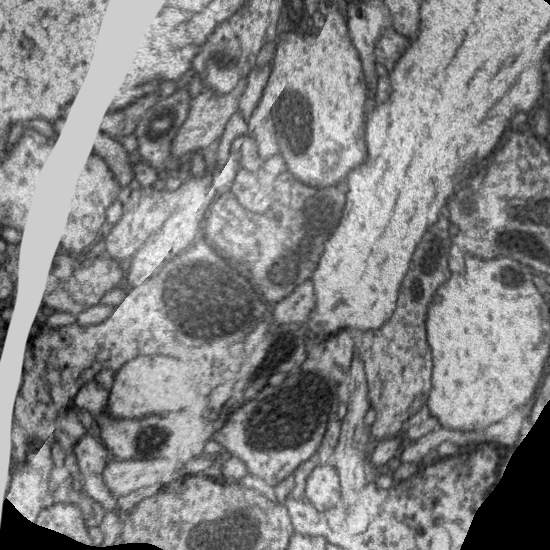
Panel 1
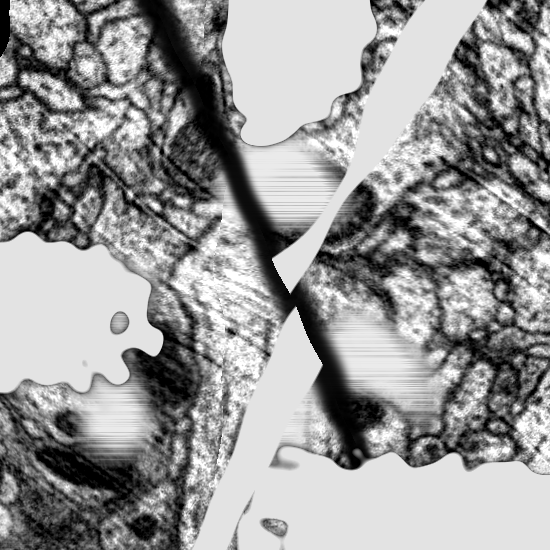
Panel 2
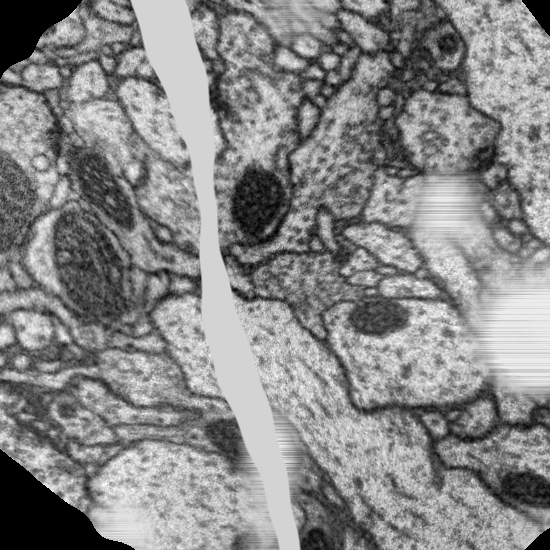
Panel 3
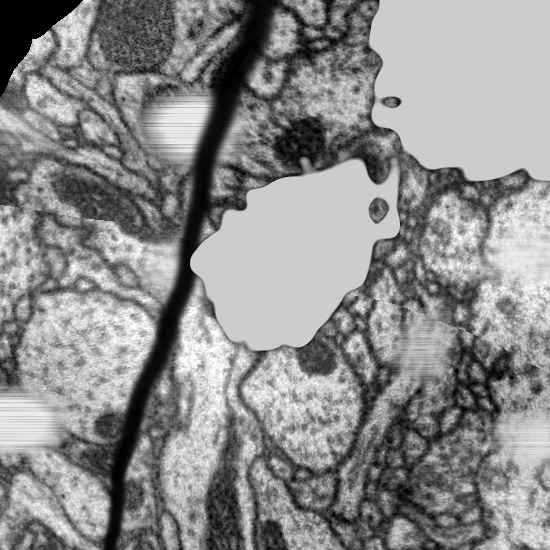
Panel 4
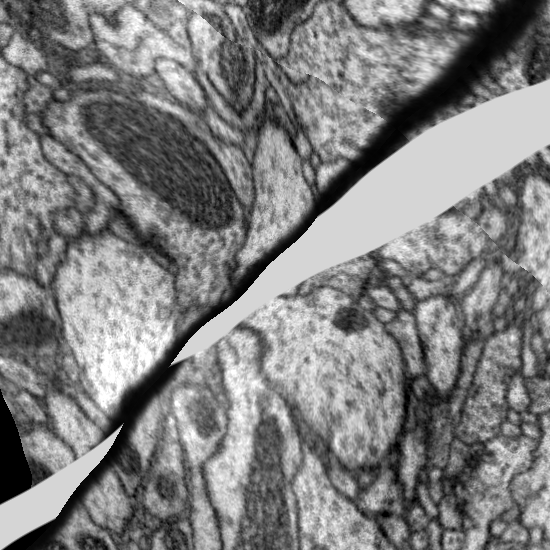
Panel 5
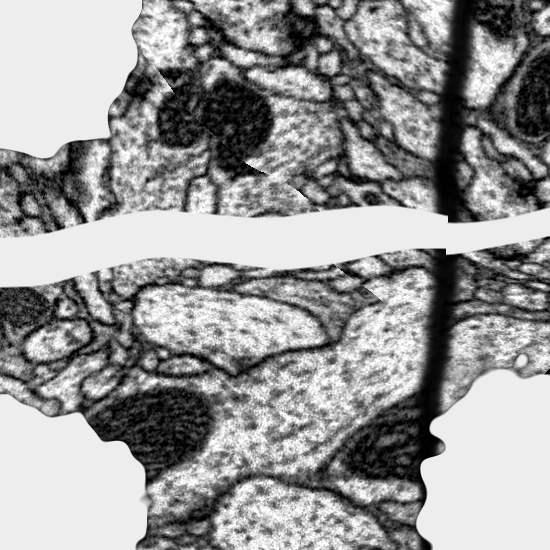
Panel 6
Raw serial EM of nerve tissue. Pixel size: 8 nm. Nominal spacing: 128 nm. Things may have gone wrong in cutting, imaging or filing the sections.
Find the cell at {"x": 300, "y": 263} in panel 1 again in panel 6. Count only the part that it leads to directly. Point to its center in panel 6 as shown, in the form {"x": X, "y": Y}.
{"x": 333, "y": 307}

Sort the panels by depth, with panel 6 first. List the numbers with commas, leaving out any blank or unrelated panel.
6, 5, 4, 3, 2, 1

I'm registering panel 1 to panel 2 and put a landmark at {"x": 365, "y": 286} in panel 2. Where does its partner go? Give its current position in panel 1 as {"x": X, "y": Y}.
{"x": 207, "y": 233}

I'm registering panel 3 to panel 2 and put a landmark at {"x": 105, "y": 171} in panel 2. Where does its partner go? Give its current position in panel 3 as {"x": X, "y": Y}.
{"x": 46, "y": 374}

